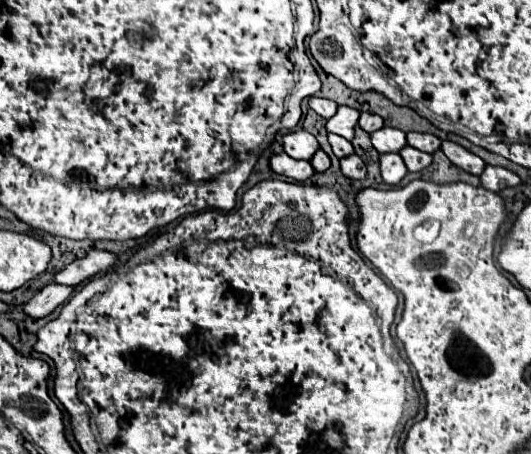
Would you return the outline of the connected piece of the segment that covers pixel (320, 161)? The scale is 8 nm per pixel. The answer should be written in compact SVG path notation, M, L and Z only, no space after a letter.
M319 149L319 151L315 153L315 157L311 159L311 165L313 165L313 169L315 169L317 173L323 173L323 171L327 171L327 169L329 169L329 165L331 165L331 163L329 163L327 153Z

